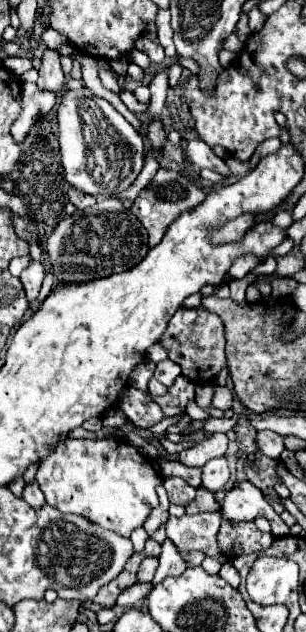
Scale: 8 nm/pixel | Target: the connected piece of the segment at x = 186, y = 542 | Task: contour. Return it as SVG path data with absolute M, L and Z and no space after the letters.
M199 513L199 515L183 515L183 517L169 517L165 523L167 537L175 543L179 551L201 551L207 557L227 563L227 557L221 555L217 545L221 517L219 513Z

